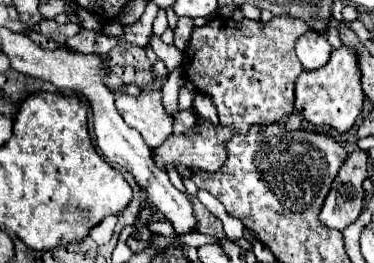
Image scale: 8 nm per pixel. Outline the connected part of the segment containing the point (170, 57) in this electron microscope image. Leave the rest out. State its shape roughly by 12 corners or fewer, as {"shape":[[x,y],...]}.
{"shape":[[158,36],[150,46],[158,50],[158,58],[168,70],[182,64],[182,52],[164,44]]}

